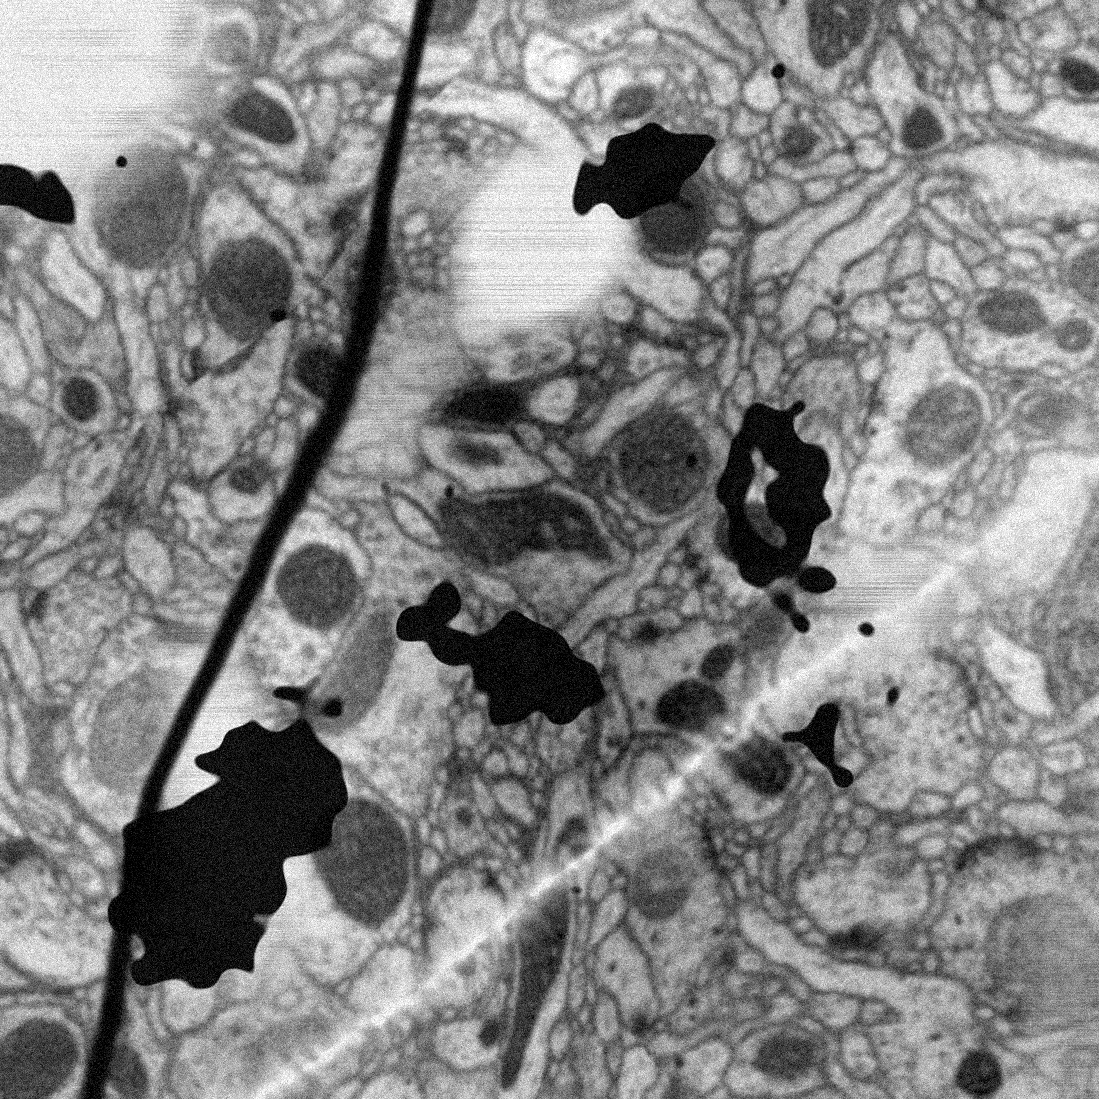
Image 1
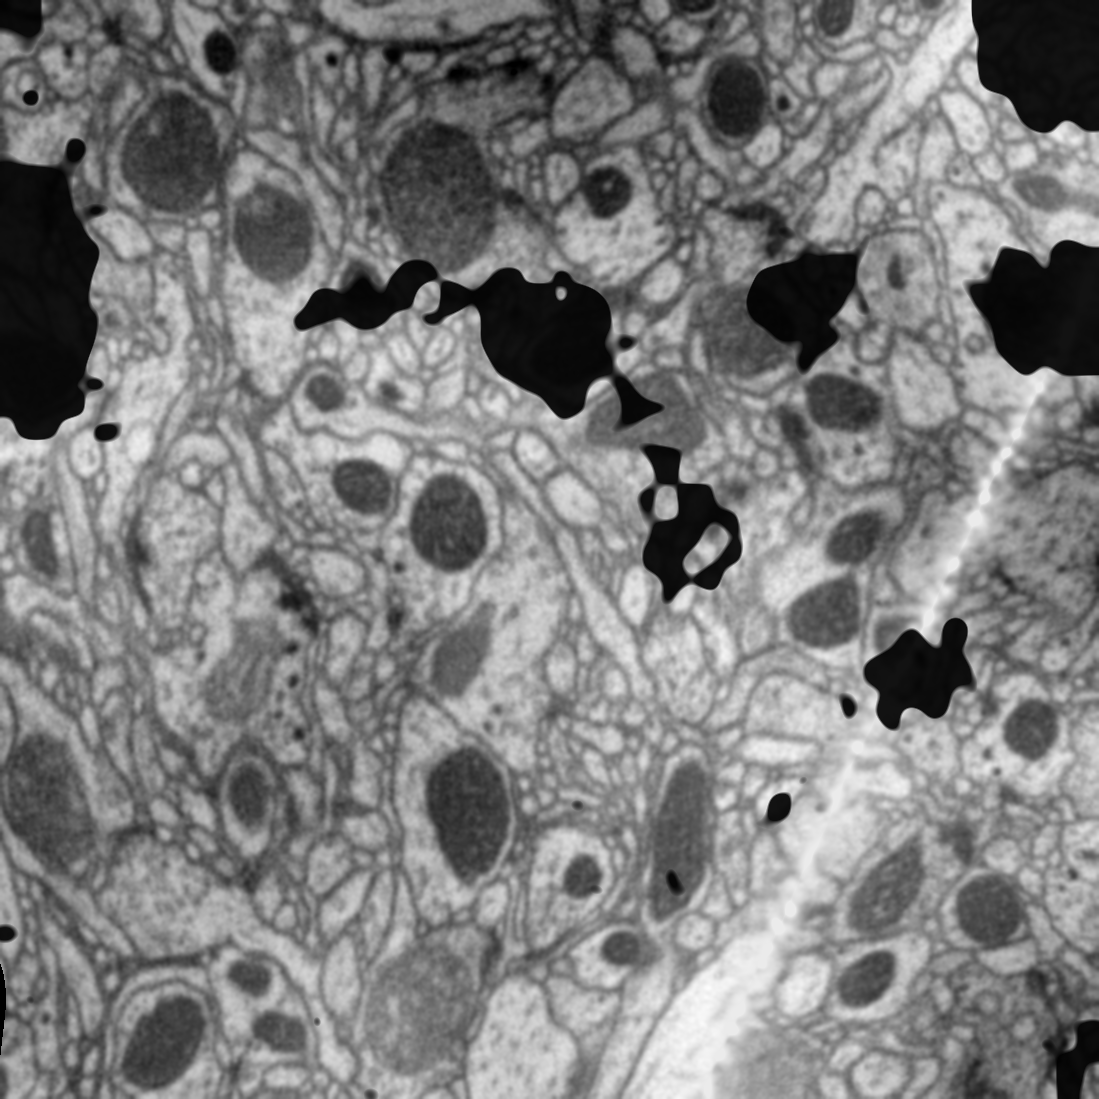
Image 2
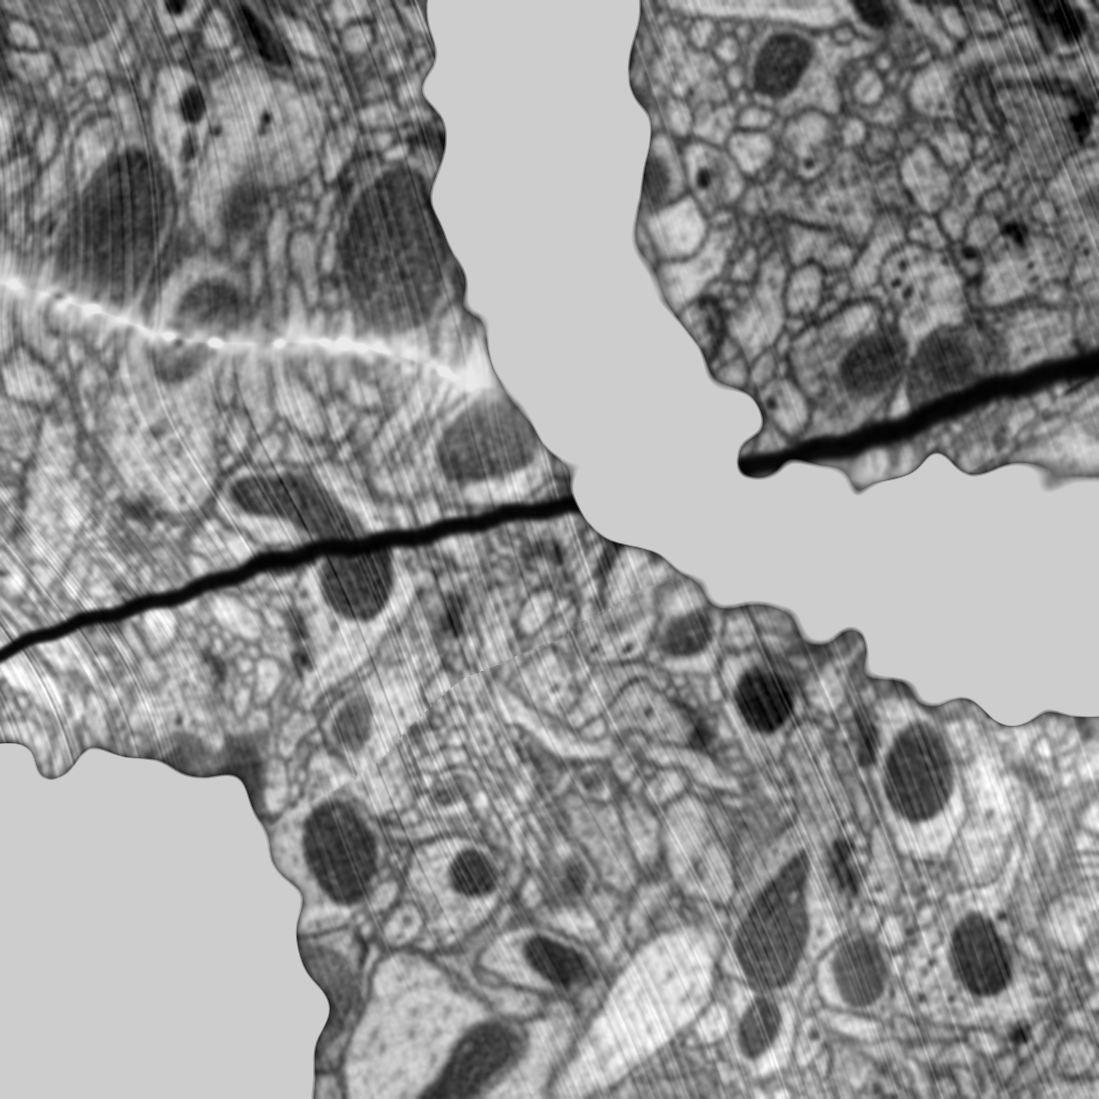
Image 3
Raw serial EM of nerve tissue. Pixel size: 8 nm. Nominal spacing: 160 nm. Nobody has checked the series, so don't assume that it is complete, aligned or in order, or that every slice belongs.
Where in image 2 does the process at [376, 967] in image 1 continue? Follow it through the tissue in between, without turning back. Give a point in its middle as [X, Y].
[490, 906]

